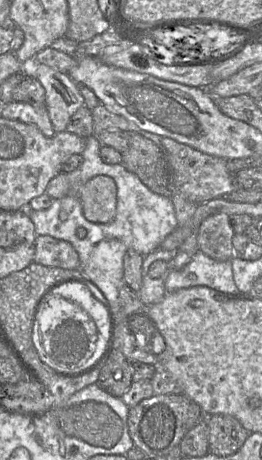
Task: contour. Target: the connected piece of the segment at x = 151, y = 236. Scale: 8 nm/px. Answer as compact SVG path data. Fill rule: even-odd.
M96 135L86 138L86 146L82 152L83 161L68 176L71 184L78 182L78 187L97 175L110 176L117 186L117 213L115 219L108 224L98 224L88 221L79 199L66 196L54 199L46 210L23 209L34 224L35 233L47 235L69 242L78 252L83 276L95 284L107 298L110 313L116 307L119 290L124 284L124 255L128 249L146 256L160 247L162 241L177 228L177 219L171 197L165 197L152 192L125 166L106 164L100 157L100 147ZM61 210L67 213L67 219L61 221Z

